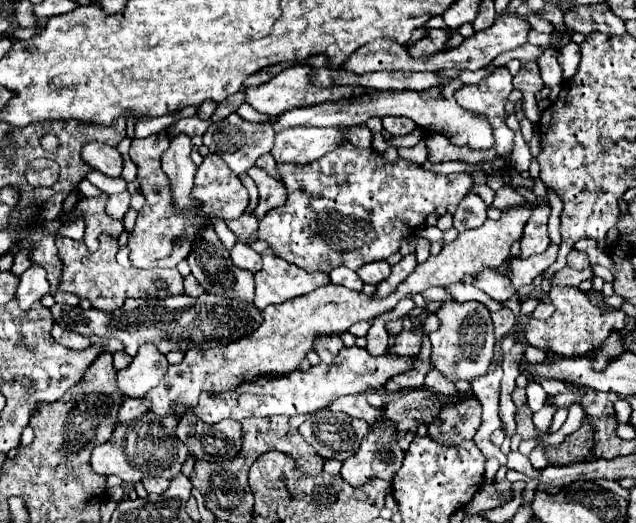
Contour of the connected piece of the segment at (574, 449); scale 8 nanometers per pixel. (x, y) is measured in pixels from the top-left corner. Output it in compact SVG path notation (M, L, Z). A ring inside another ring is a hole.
M588 417L582 419L582 425L578 431L566 435L560 447L548 447L542 443L542 449L552 465L568 465L568 463L580 463L588 461L592 449L594 449L594 429L588 421Z

